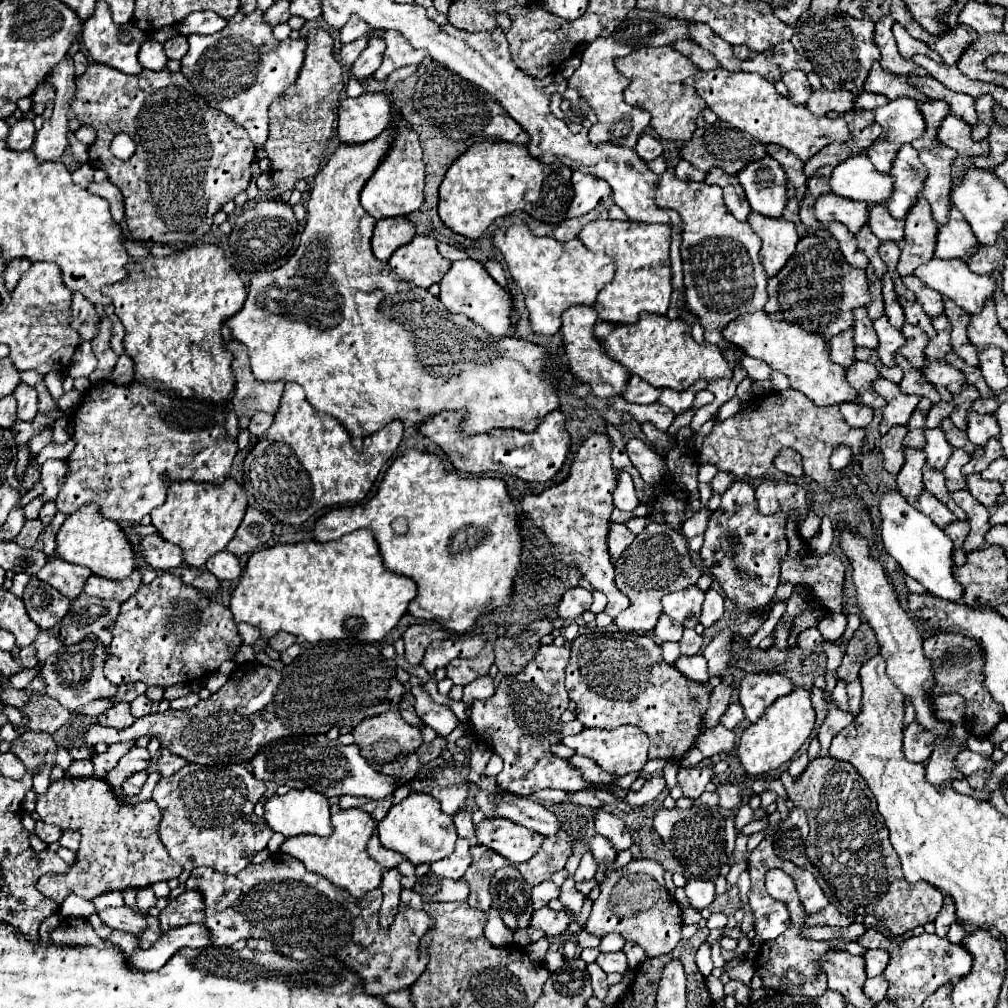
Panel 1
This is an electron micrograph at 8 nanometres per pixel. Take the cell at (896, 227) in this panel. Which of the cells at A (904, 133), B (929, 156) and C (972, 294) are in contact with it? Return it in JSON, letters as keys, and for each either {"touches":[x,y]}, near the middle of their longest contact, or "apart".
{"A":"apart","B":"apart","C":"apart"}

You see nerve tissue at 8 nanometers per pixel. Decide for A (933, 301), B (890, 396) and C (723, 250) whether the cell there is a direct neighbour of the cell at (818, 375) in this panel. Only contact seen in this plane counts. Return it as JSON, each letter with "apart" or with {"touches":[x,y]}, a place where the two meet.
{"A":"apart","B":"apart","C":{"touches":[738,317]}}

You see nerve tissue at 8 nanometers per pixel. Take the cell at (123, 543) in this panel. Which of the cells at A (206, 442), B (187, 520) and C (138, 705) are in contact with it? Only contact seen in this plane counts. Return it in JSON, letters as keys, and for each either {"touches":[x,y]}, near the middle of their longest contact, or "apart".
{"A":{"touches":[97,508]},"B":"apart","C":"apart"}

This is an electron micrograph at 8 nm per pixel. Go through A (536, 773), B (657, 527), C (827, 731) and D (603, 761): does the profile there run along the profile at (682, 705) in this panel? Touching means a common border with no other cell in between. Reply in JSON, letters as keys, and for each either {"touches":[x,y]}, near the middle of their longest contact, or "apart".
{"A":{"touches":[564,673]},"B":{"touches":[635,632]},"C":"apart","D":{"touches":[622,725]}}

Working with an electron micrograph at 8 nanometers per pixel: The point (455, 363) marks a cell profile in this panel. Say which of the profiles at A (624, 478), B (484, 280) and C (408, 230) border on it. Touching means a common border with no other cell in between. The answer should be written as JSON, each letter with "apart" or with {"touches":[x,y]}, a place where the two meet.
{"A":"apart","B":{"touches":[471,321]},"C":{"touches":[371,246]}}

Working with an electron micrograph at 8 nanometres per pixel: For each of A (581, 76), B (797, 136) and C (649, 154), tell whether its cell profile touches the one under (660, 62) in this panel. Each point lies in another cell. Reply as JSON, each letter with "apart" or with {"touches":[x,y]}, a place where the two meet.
{"A":{"touches":[628,79]},"B":{"touches":[694,87]},"C":{"touches":[654,133]}}

